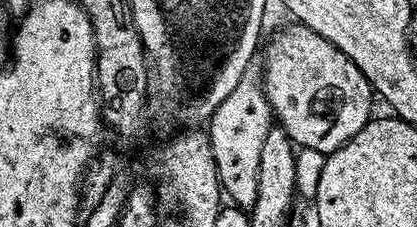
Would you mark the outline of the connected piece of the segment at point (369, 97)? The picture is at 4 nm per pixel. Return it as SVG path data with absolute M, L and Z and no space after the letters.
M290 23L283 33L276 34L268 41L264 45L266 58L263 59L262 65L260 64L260 80L266 90L273 116L295 146L332 154L372 120L372 114L375 112L375 91L368 79L364 79L360 67L356 67L356 63L352 63L352 59L348 59L344 51L328 43L328 39L316 35L316 31L312 31L307 25L297 23Z

